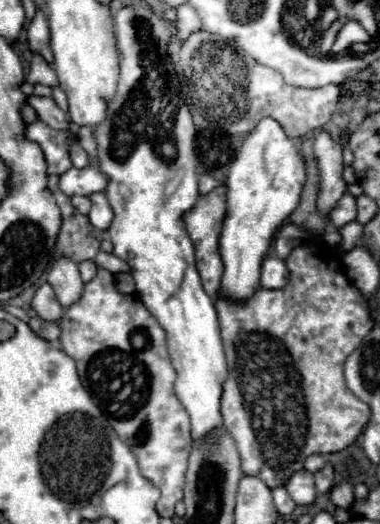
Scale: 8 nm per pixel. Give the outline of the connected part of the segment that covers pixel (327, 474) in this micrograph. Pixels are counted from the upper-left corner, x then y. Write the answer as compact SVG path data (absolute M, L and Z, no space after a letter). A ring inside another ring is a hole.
M329 463L315 473L315 485L317 485L317 493L327 493L333 487L333 467Z

